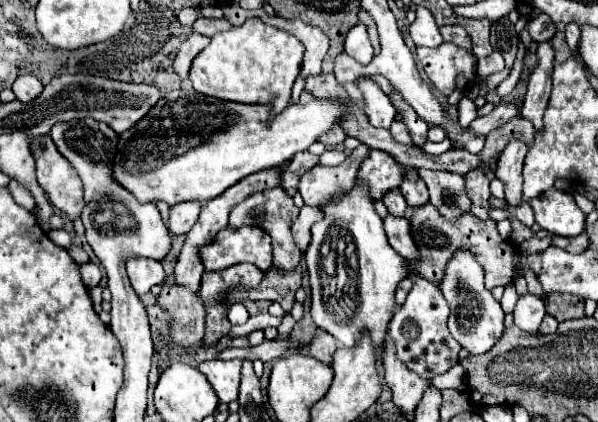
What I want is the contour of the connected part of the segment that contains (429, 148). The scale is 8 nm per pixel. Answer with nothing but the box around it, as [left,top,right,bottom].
[421,138,451,156]

